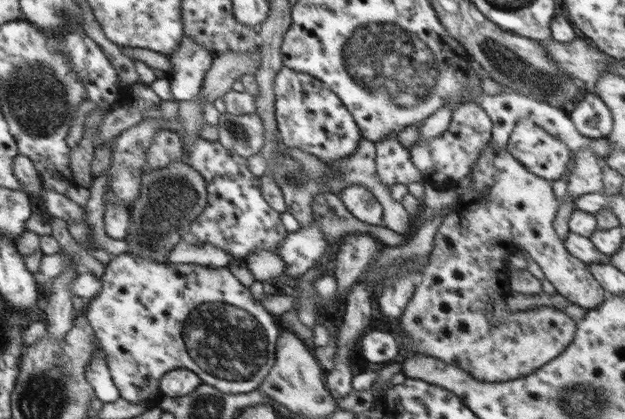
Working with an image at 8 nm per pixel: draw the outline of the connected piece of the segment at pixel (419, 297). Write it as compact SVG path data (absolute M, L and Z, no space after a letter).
M492 140L482 148L478 160L471 170L471 182L468 191L459 196L453 211L458 213L460 221L444 221L436 231L434 248L429 253L430 262L426 264L420 280L414 289L414 295L398 319L400 329L410 337L410 347L401 345L401 351L394 360L401 365L414 355L428 355L444 361L446 365L456 365L477 381L499 383L531 375L560 355L576 335L576 321L566 313L554 307L532 307L528 311L510 313L506 309L506 293L500 285L490 283L490 253L480 253L478 239L504 239L502 245L514 245L526 251L544 272L545 278L552 283L558 294L584 308L597 308L606 300L609 293L594 279L588 264L574 257L563 245L563 240L554 230L553 221L560 203L556 201L550 182L541 179L526 170L506 147L497 147Z

